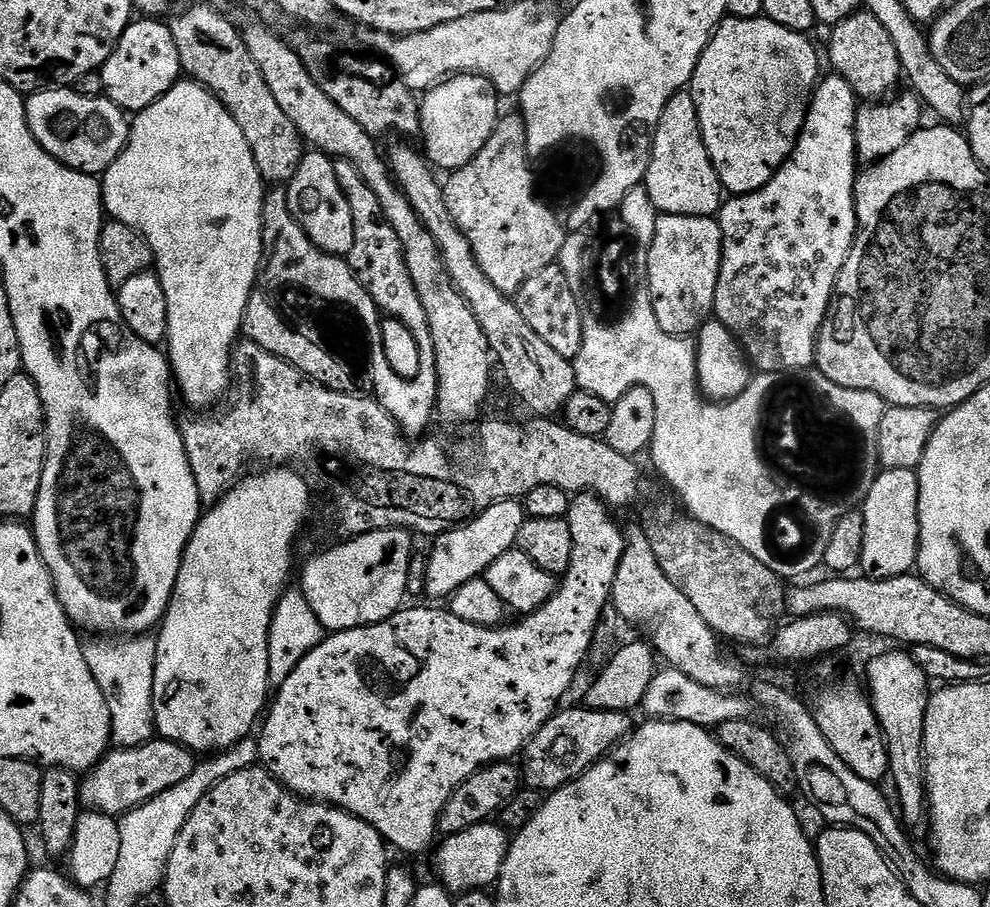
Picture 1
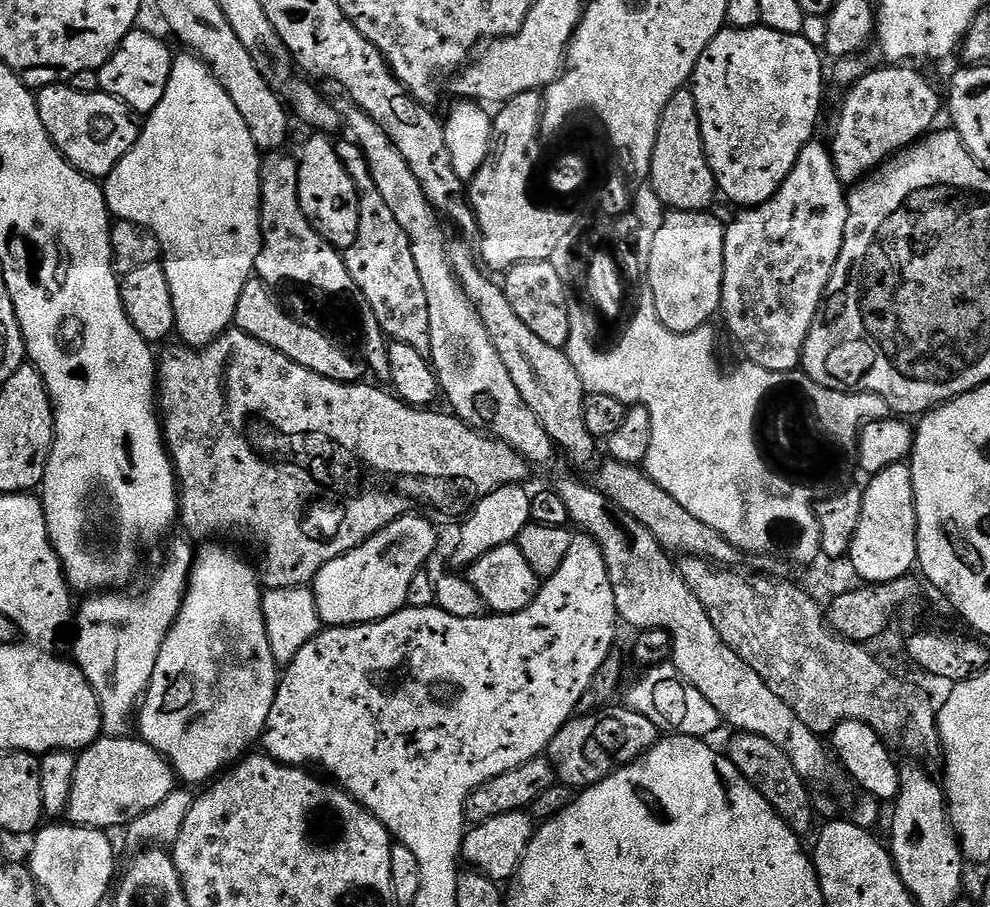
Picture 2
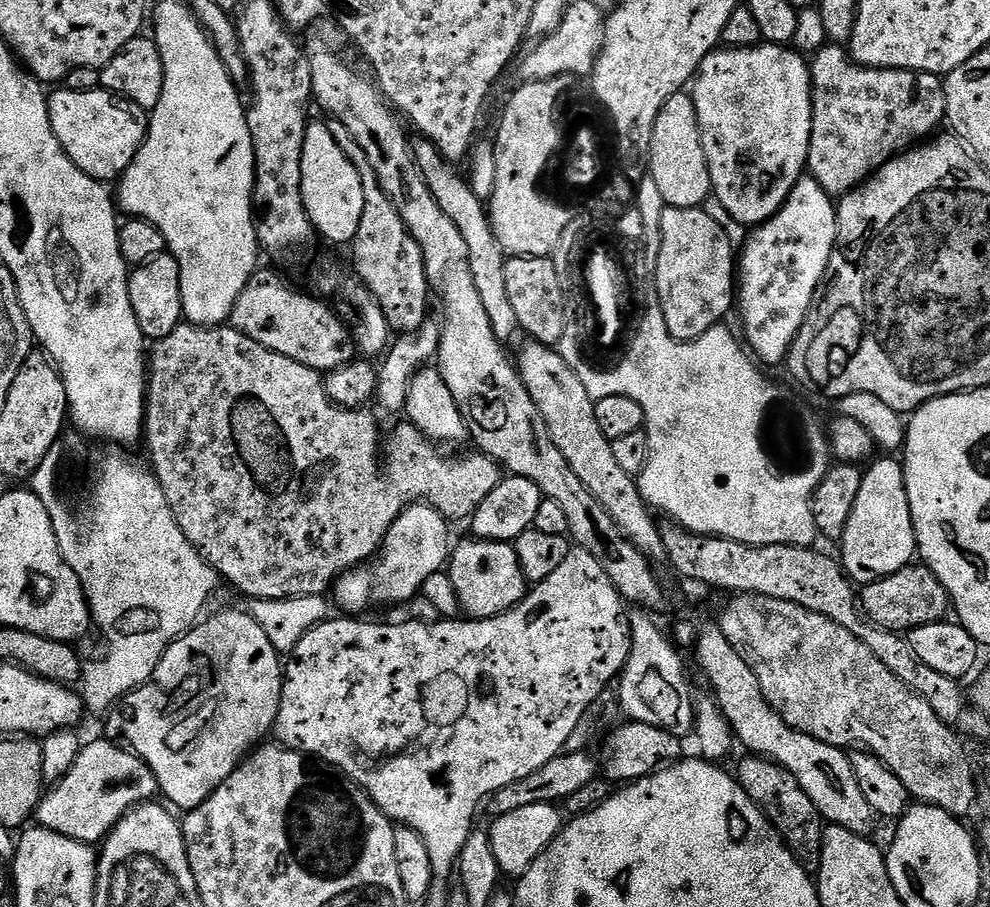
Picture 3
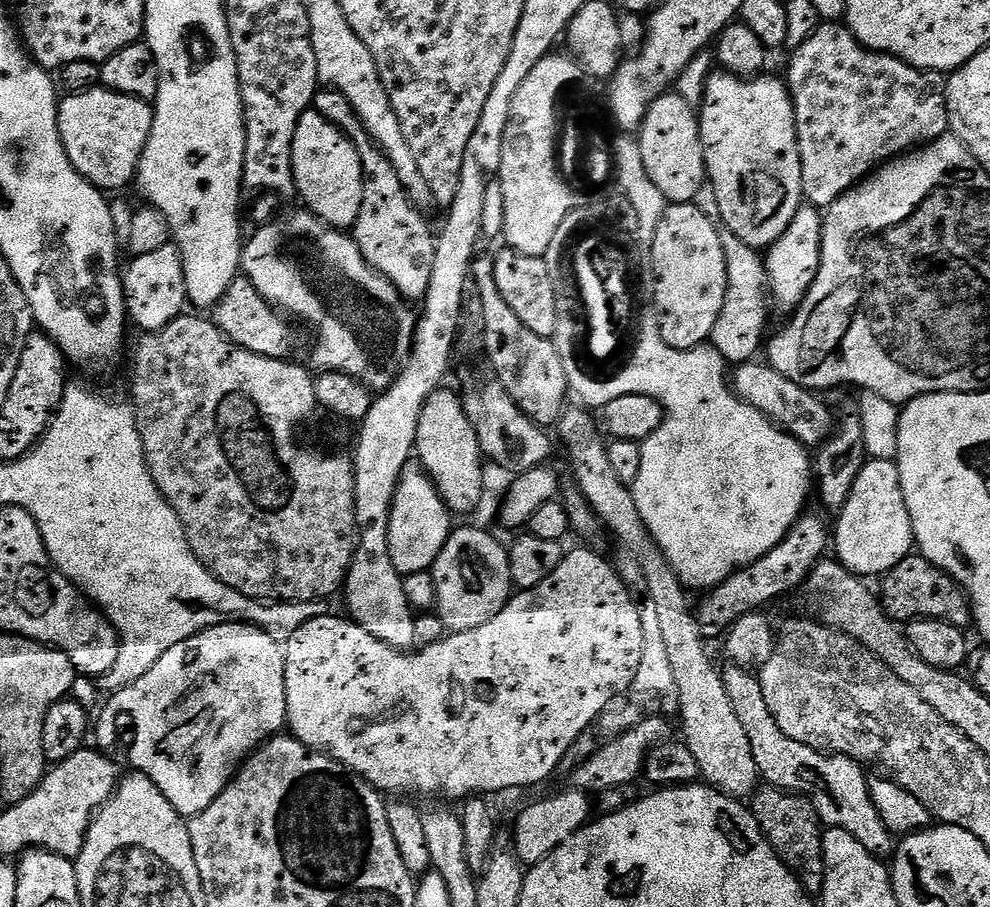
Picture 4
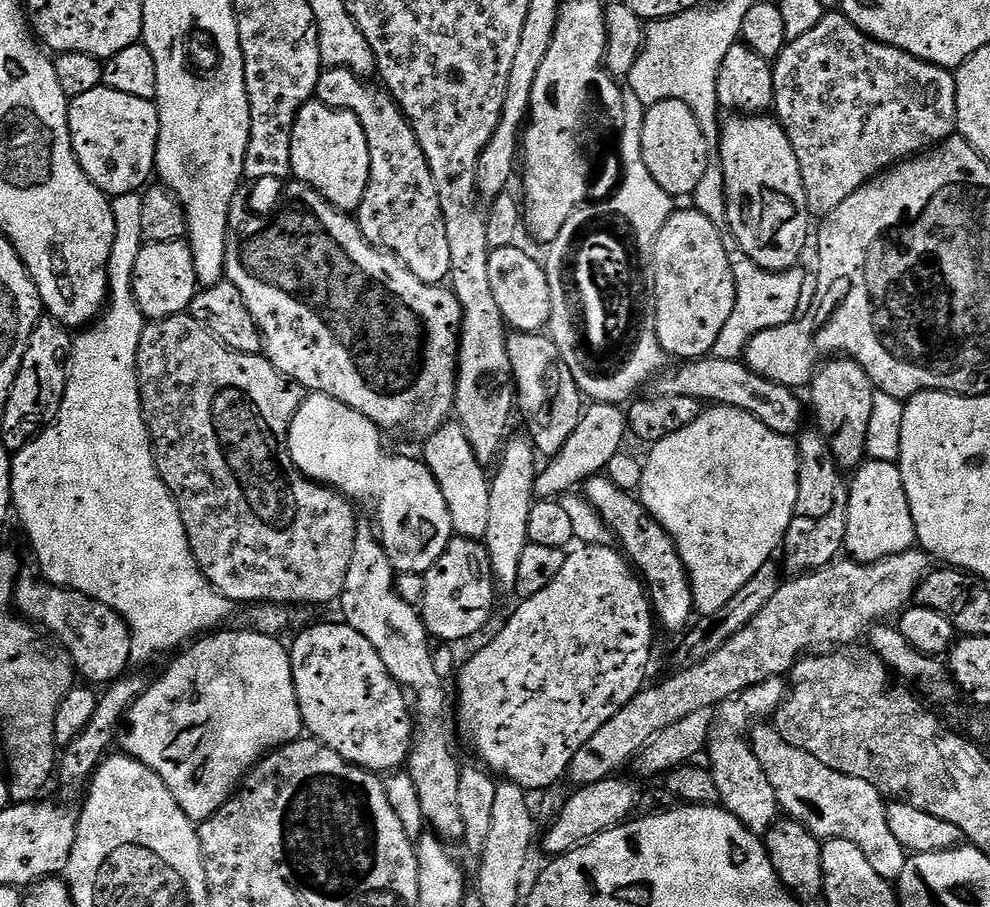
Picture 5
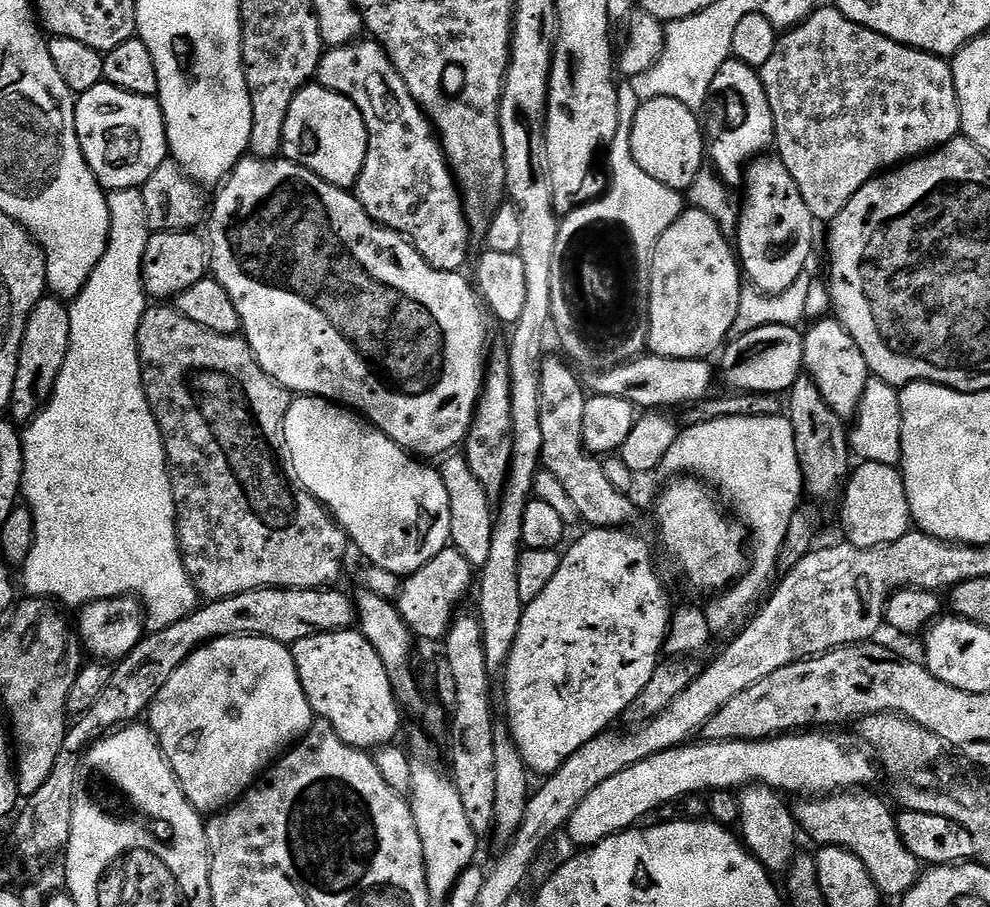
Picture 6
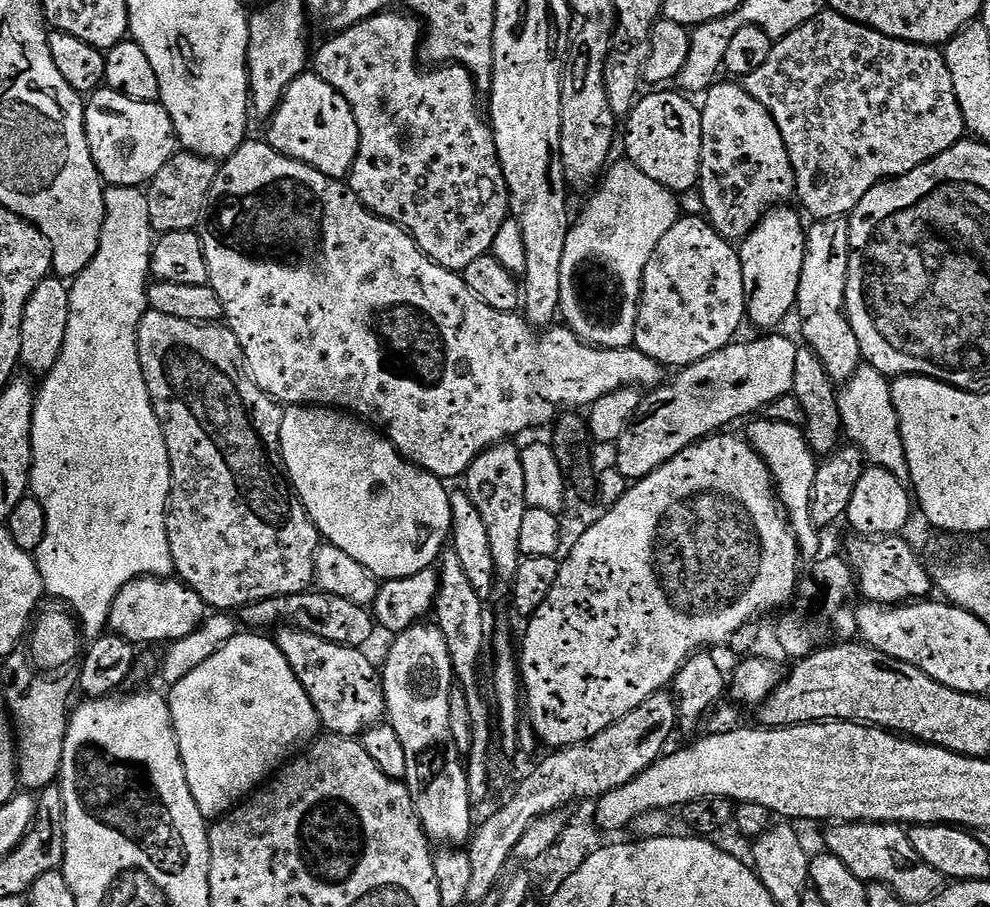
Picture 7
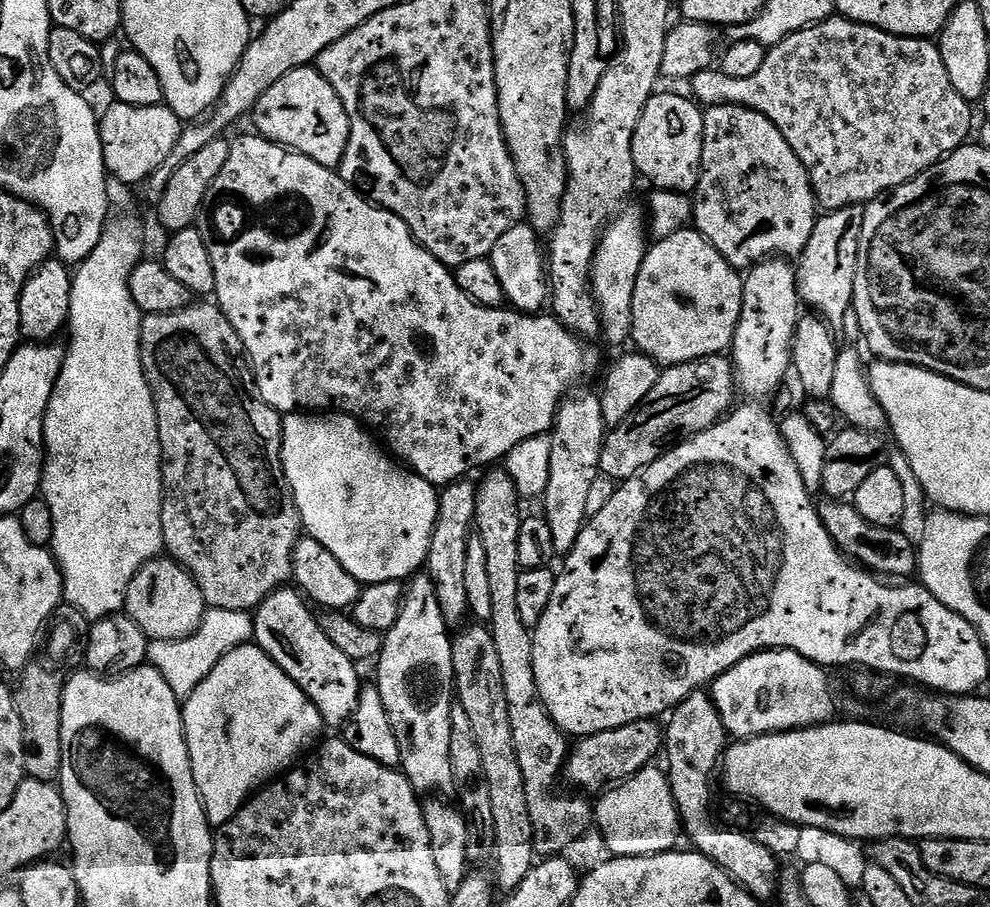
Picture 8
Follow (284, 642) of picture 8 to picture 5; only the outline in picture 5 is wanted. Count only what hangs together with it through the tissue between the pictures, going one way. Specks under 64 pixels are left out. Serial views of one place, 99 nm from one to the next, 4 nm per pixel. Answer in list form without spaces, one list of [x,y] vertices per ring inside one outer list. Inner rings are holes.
[[[316,624],[290,644],[292,681],[307,735],[321,740],[330,750],[342,754],[346,762],[377,774],[399,769],[407,761],[414,735],[414,712],[400,683],[382,666],[378,650],[349,624]]]

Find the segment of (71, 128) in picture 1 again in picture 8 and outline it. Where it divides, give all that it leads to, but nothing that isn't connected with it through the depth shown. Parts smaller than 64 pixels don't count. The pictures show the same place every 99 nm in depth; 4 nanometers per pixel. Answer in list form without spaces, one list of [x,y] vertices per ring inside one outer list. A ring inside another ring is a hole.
[[[112,102],[98,120],[100,141],[104,151],[105,169],[115,179],[129,186],[143,185],[149,176],[170,158],[180,137],[182,121],[164,104],[158,106],[130,106]]]

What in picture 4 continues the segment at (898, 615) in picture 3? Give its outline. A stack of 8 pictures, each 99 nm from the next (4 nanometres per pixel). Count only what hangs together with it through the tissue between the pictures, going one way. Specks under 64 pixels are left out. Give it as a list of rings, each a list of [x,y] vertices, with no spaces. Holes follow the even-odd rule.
[[[907,556],[883,577],[882,603],[885,613],[895,622],[910,620],[941,620],[967,629],[973,623],[972,605],[960,583],[946,574],[925,556]]]

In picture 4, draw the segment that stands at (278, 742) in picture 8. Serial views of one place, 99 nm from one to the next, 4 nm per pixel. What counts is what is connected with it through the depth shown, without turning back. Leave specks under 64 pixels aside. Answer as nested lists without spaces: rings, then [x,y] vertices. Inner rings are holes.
[[[243,622],[219,624],[206,629],[205,632],[198,633],[196,636],[191,636],[186,642],[178,642],[178,646],[166,650],[166,654],[162,654],[162,658],[158,658],[156,665],[146,674],[142,674],[142,678],[138,678],[138,682],[120,689],[118,692],[113,692],[107,697],[108,705],[101,710],[100,721],[97,724],[95,721],[94,724],[95,747],[105,754],[116,754],[120,748],[120,743],[124,740],[124,735],[128,732],[128,727],[132,724],[132,745],[128,748],[128,760],[136,767],[133,769],[139,775],[150,778],[150,782],[154,782],[154,786],[158,786],[158,790],[162,790],[162,794],[170,802],[170,806],[174,806],[174,810],[180,816],[191,818],[202,814],[202,810],[206,810],[206,806],[210,806],[210,802],[214,802],[214,798],[218,798],[218,794],[222,794],[222,790],[229,780],[235,777],[240,765],[261,744],[285,731],[288,715],[286,714],[284,653],[285,649],[282,647],[281,641],[270,638],[270,634],[266,634],[261,628]]]

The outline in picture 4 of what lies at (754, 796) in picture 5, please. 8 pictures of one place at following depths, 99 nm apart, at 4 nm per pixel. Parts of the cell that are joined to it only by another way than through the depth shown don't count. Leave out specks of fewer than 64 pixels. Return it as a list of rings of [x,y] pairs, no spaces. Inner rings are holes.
[[[569,407],[560,417],[558,431],[568,443],[568,452],[572,455],[572,472],[576,475],[575,487],[588,500],[588,505],[595,512],[601,525],[609,533],[620,539],[620,546],[638,558],[642,566],[640,576],[643,587],[654,598],[654,607],[658,613],[662,629],[662,639],[666,641],[666,654],[670,657],[670,670],[674,674],[675,698],[678,713],[684,719],[684,736],[687,748],[698,761],[700,775],[709,787],[739,800],[749,799],[759,787],[760,775],[754,761],[750,738],[738,722],[738,714],[730,703],[730,694],[726,694],[724,677],[721,669],[716,669],[714,661],[704,649],[705,637],[700,634],[700,623],[696,621],[694,600],[689,589],[685,588],[678,574],[663,556],[663,550],[648,533],[644,525],[639,506],[635,504],[629,485],[614,474],[608,457],[608,444],[600,441],[596,433],[596,424],[592,421],[593,413],[587,407]]]

